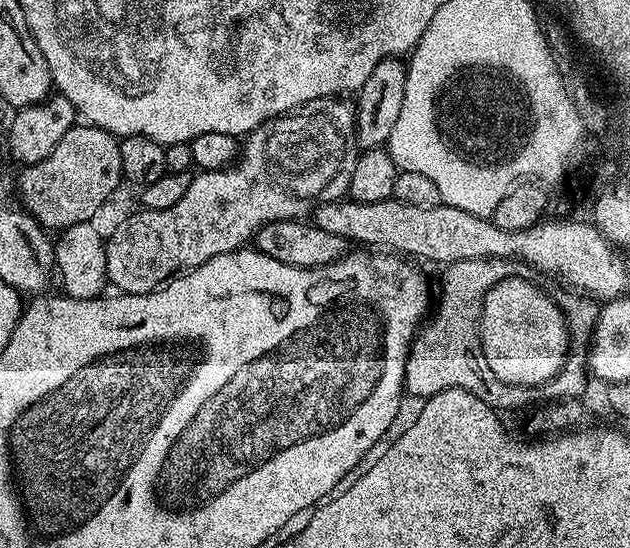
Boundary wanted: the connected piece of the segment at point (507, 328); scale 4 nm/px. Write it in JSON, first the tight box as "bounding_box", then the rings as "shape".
{"bounding_box":[480,276,570,385],"shape":[[[511,276],[495,283],[483,299],[480,332],[489,370],[506,385],[541,385],[560,372],[570,336],[562,307],[530,279]]]}

